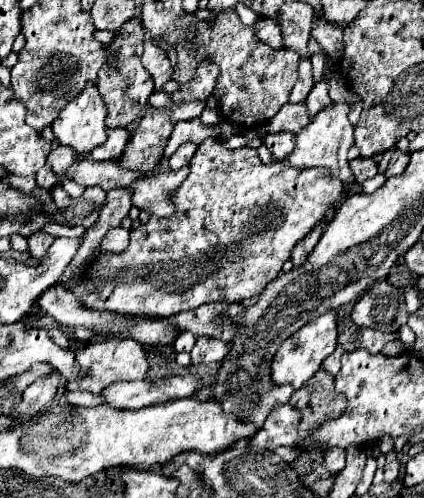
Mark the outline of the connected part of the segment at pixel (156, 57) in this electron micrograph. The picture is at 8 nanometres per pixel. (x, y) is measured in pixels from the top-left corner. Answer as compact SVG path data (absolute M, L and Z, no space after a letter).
M145 29L145 51L143 51L143 67L151 73L153 81L155 81L155 89L161 91L163 83L167 83L171 79L171 63L167 59L167 53L163 49L159 49L153 43L153 35Z

